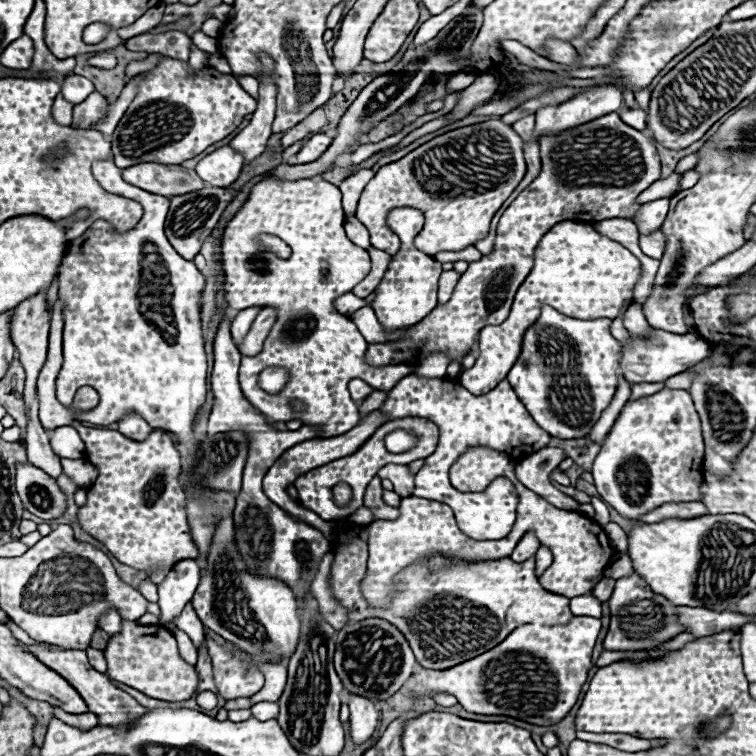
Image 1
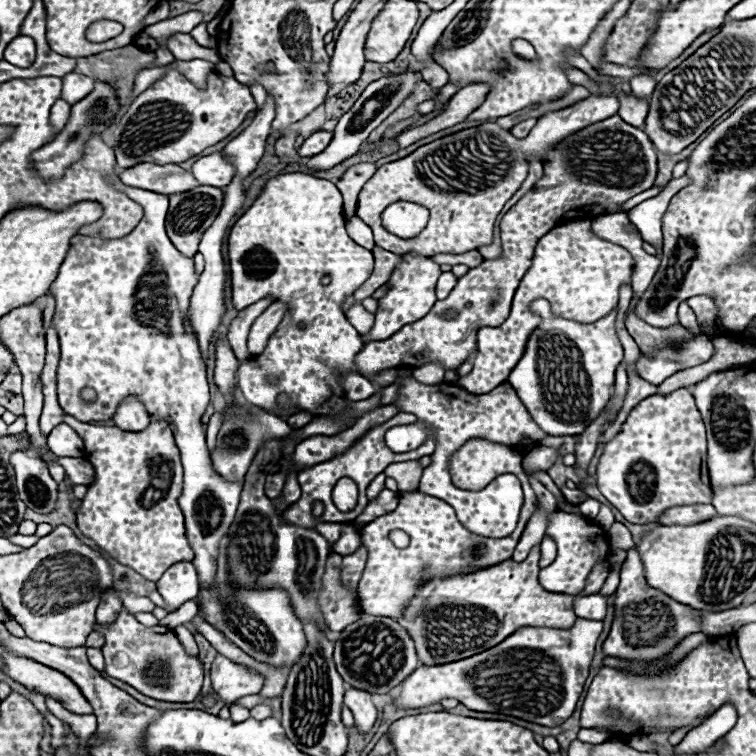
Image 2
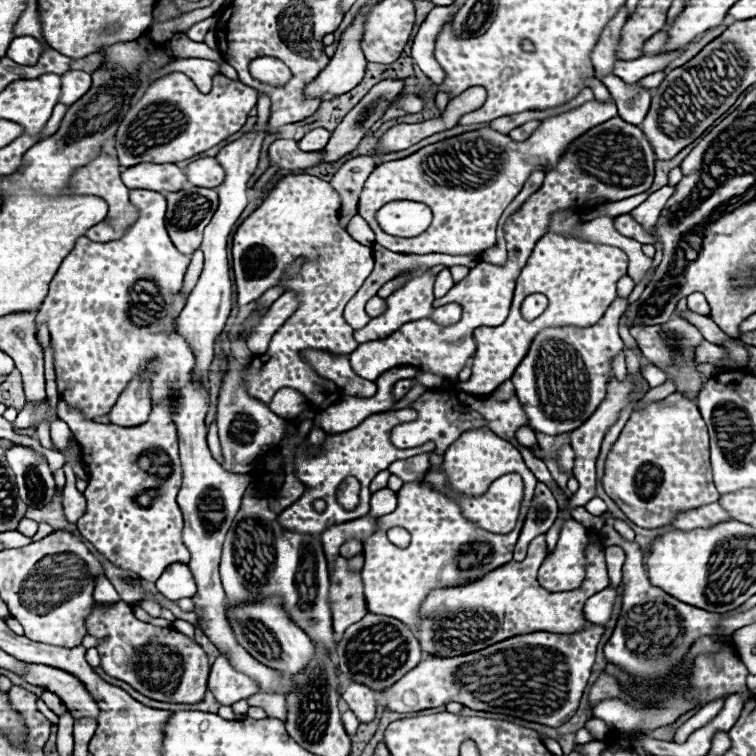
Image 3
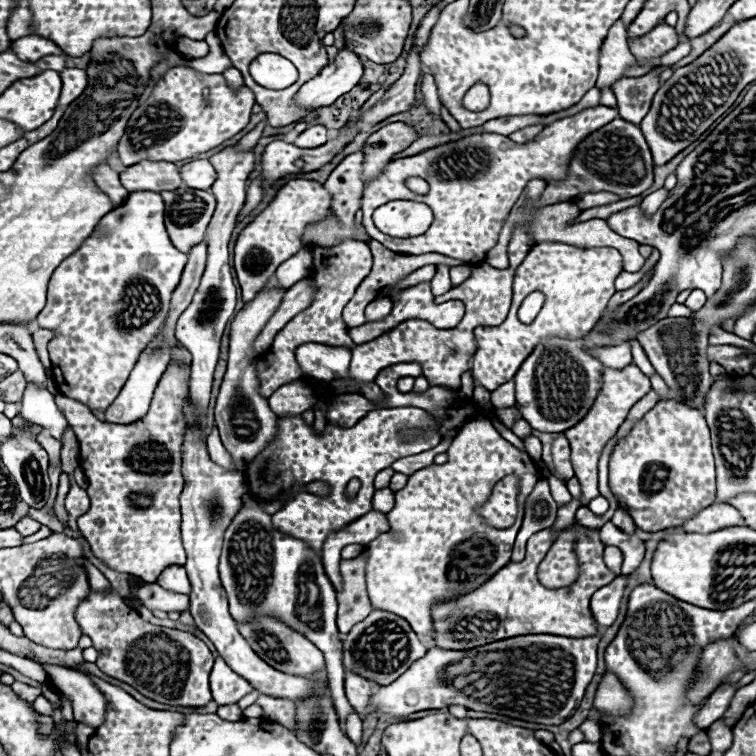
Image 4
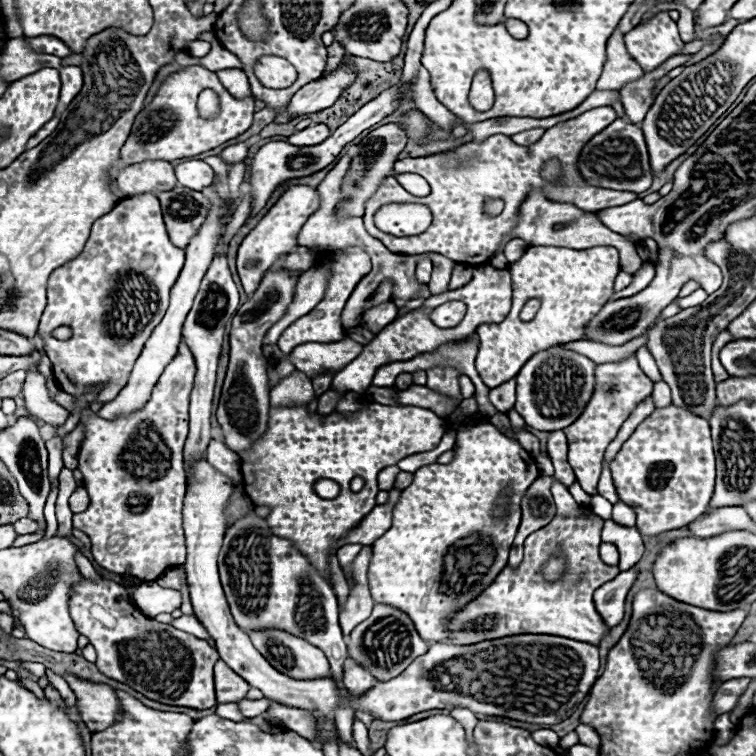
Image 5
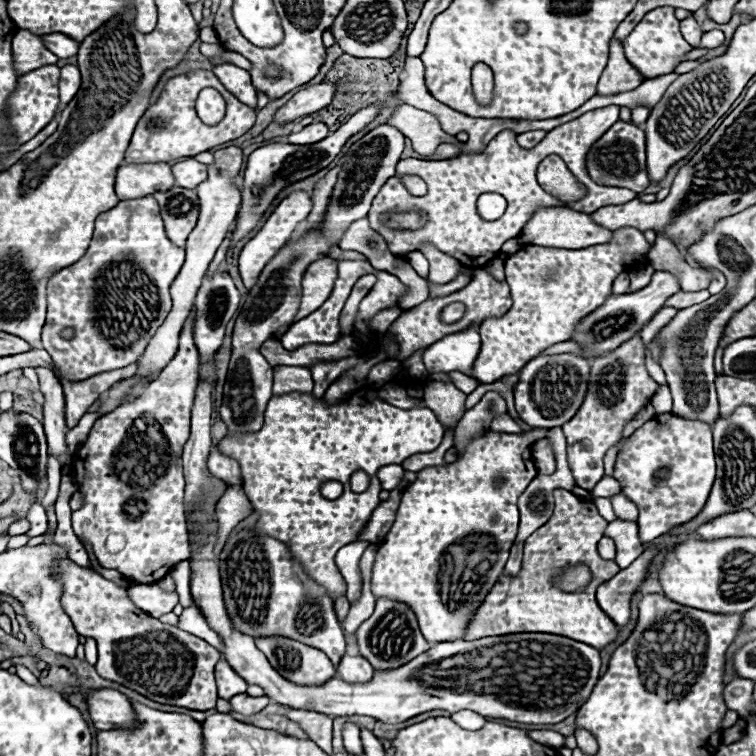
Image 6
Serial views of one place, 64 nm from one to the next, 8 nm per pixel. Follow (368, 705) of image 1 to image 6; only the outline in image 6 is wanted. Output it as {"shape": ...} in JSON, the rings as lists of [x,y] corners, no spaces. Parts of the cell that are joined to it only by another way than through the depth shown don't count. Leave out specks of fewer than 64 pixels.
{"shape":[[[344,654],[338,664],[338,676],[346,682],[368,682],[372,678],[374,668],[360,654]]]}

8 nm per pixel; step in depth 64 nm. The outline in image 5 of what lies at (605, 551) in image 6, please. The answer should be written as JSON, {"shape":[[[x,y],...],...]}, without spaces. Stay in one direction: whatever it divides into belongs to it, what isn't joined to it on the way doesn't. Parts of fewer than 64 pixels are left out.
{"shape":[[[602,542],[602,544],[600,544],[600,556],[602,556],[602,560],[604,560],[606,564],[612,564],[612,566],[618,564],[618,550],[616,550],[614,544]]]}

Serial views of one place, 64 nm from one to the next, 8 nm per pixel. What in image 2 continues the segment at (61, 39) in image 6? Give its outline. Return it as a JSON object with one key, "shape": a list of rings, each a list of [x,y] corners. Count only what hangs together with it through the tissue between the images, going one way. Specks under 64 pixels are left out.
{"shape":[[[30,36],[14,38],[4,52],[4,60],[8,60],[14,66],[20,66],[20,68],[32,66],[34,58],[36,58],[36,44]]]}

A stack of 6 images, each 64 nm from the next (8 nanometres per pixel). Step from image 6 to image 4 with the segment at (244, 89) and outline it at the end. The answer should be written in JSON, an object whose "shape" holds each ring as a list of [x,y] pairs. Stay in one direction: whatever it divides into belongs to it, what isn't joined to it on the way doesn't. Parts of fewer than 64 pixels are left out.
{"shape":[[[228,68],[228,70],[224,70],[222,76],[224,76],[226,84],[228,84],[232,90],[238,90],[240,86],[244,86],[244,78],[242,78],[242,74],[240,74],[236,68]]]}

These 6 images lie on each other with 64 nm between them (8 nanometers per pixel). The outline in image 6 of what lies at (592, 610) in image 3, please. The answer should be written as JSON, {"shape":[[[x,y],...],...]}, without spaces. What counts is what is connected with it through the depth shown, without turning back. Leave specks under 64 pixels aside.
{"shape":[[[658,546],[648,548],[636,562],[632,562],[628,568],[620,570],[614,578],[598,586],[596,600],[600,608],[618,624],[624,626],[630,620],[630,600],[634,592],[642,586],[642,582],[648,576],[648,568],[652,566],[658,550]]]}

